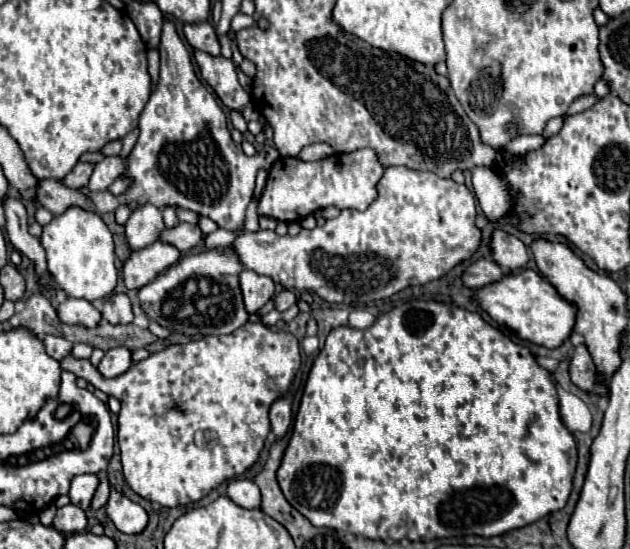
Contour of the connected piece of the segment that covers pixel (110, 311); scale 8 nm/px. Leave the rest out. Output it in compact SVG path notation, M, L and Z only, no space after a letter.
M113 293L101 307L101 317L113 325L127 325L133 321L131 299L125 293Z

